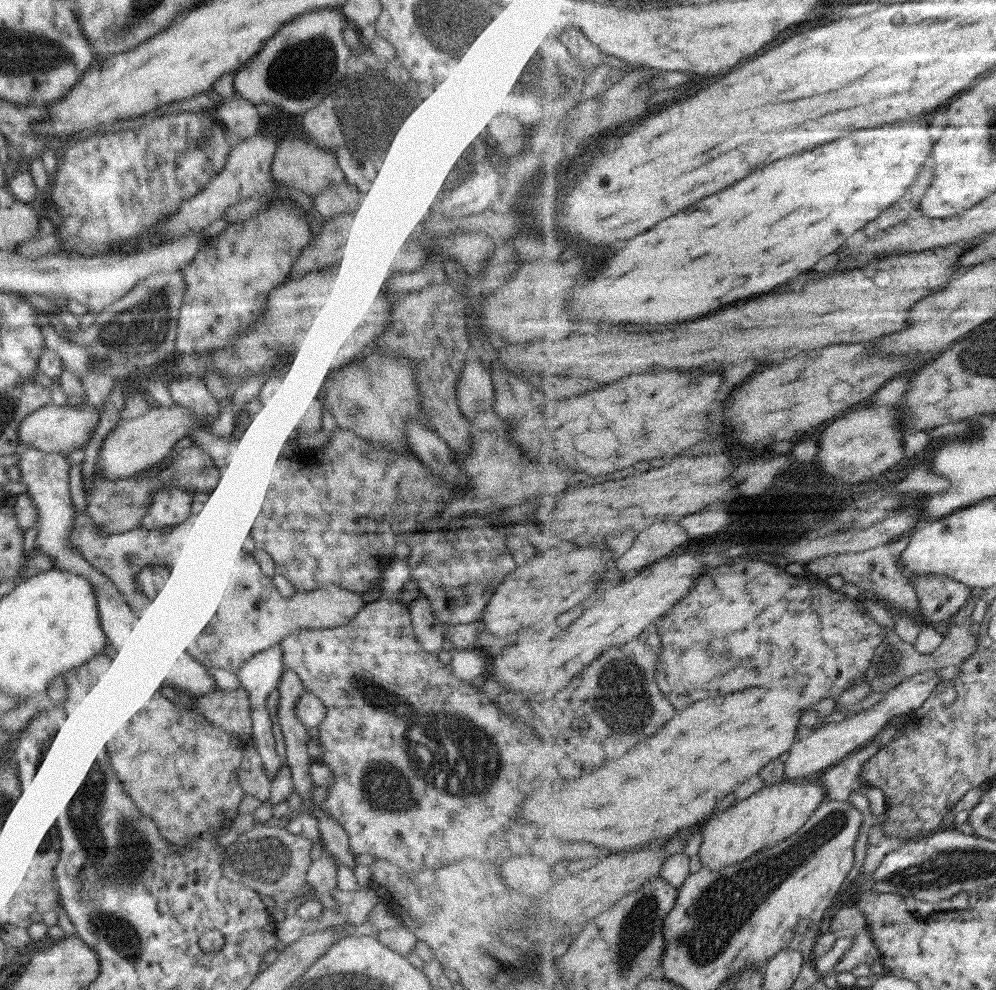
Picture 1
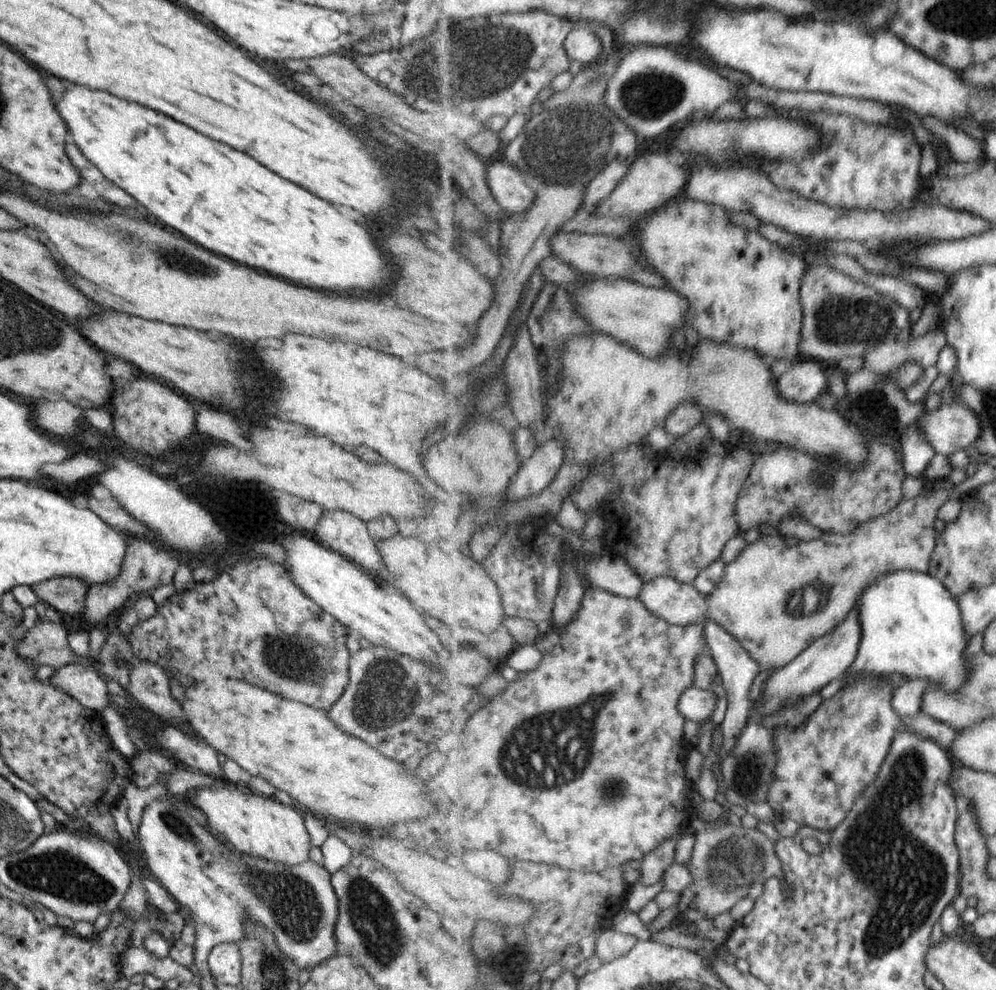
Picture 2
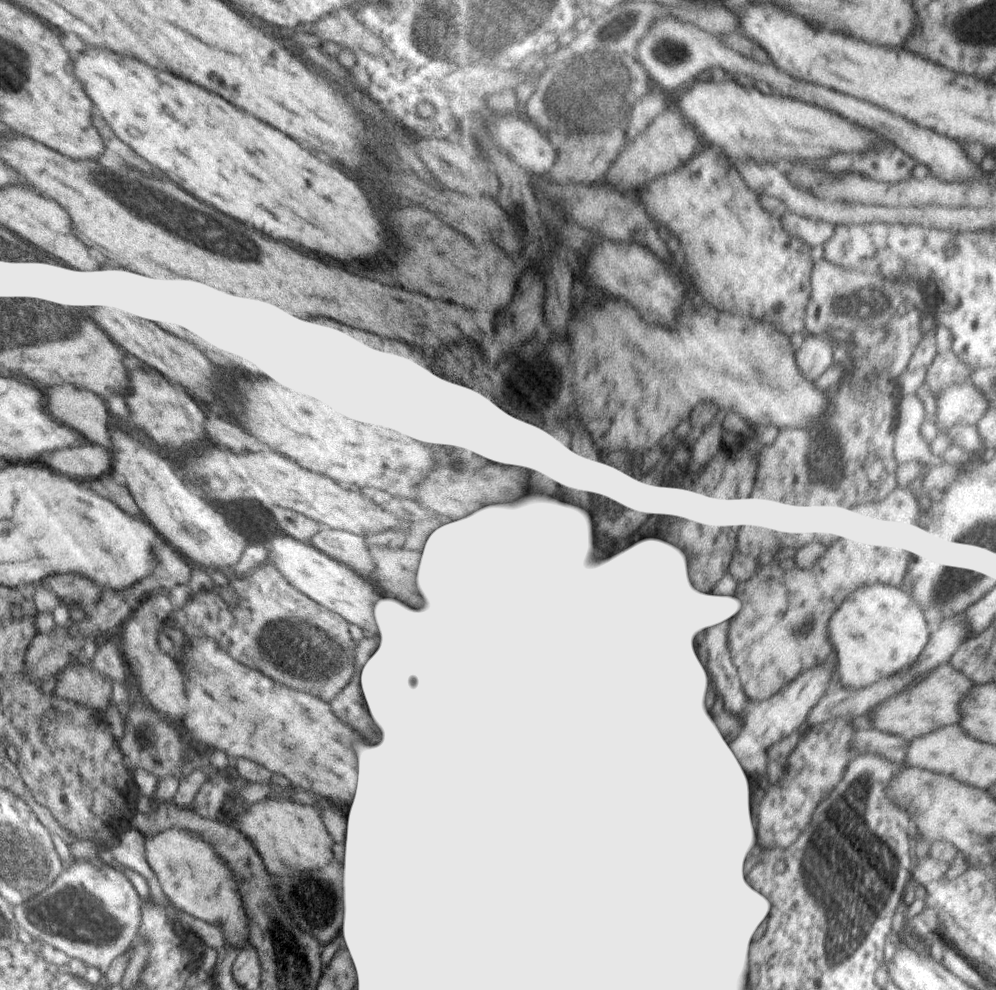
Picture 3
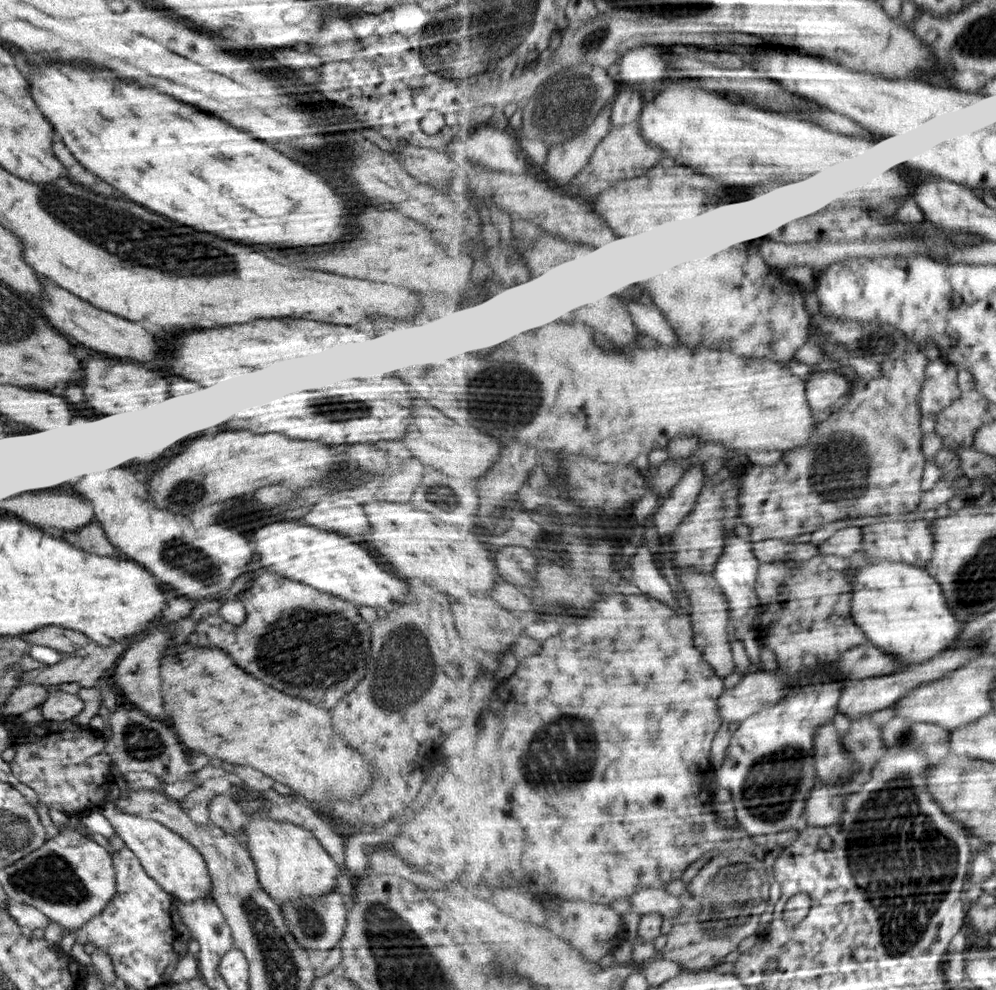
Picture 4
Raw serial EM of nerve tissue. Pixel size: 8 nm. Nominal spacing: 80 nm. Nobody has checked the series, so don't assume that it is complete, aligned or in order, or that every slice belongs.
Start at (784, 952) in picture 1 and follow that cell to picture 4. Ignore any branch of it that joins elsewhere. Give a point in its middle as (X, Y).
(234, 967)

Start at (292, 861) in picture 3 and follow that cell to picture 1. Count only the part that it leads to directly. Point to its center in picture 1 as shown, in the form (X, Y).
(778, 812)

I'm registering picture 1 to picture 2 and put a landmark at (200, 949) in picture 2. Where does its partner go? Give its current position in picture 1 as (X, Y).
(804, 951)

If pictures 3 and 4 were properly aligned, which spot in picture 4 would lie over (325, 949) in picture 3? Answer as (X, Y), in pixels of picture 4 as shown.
(312, 970)

